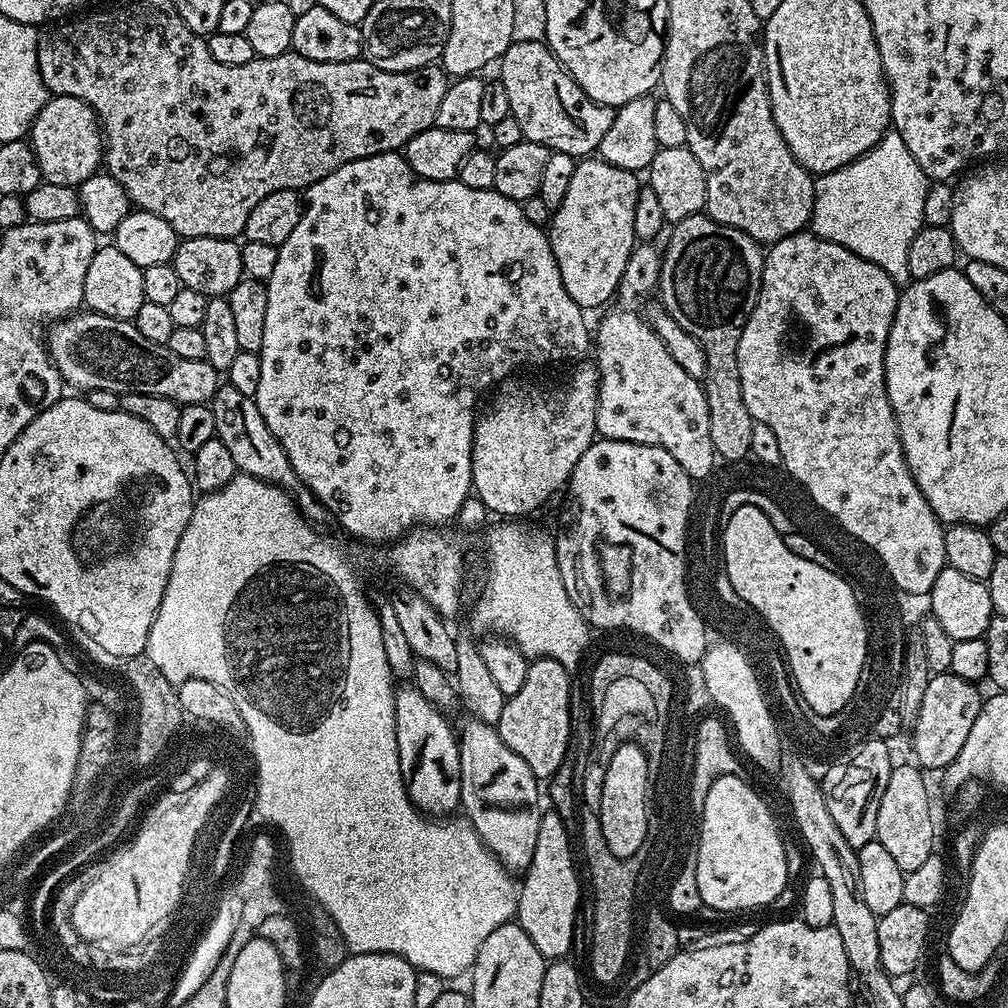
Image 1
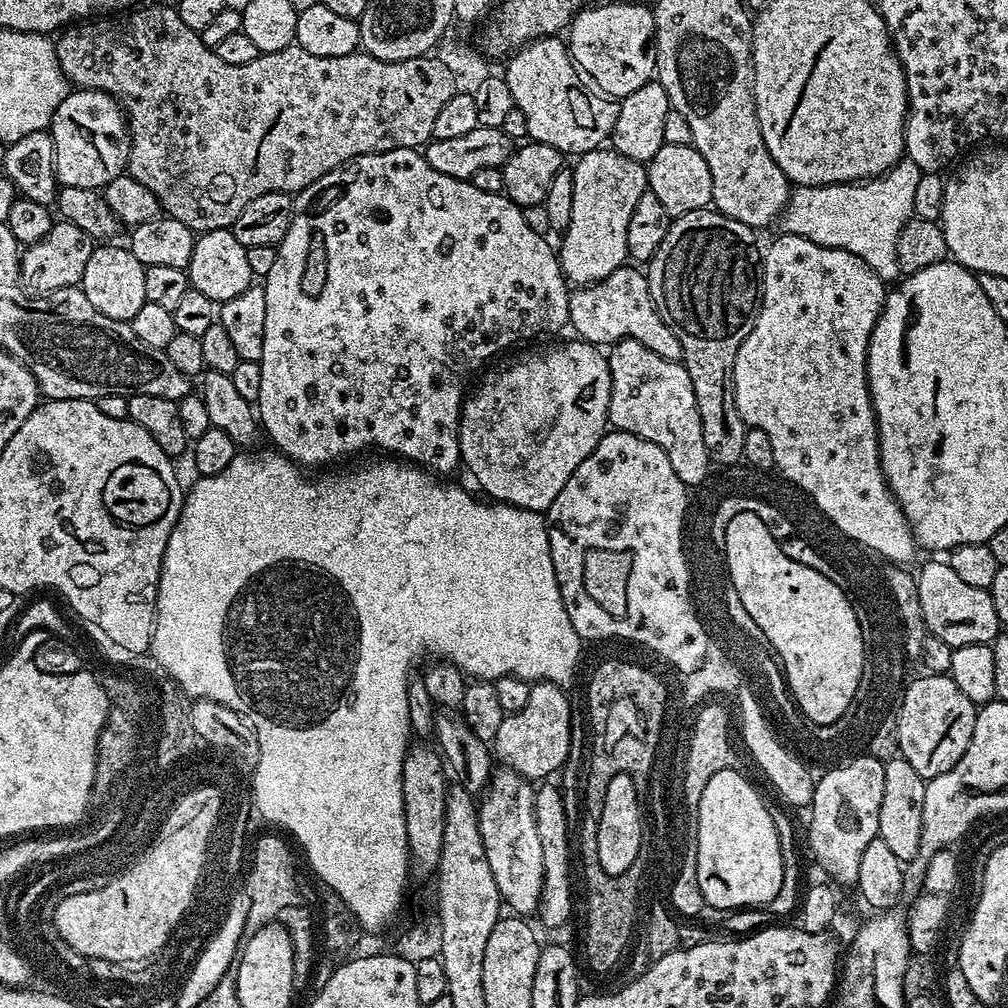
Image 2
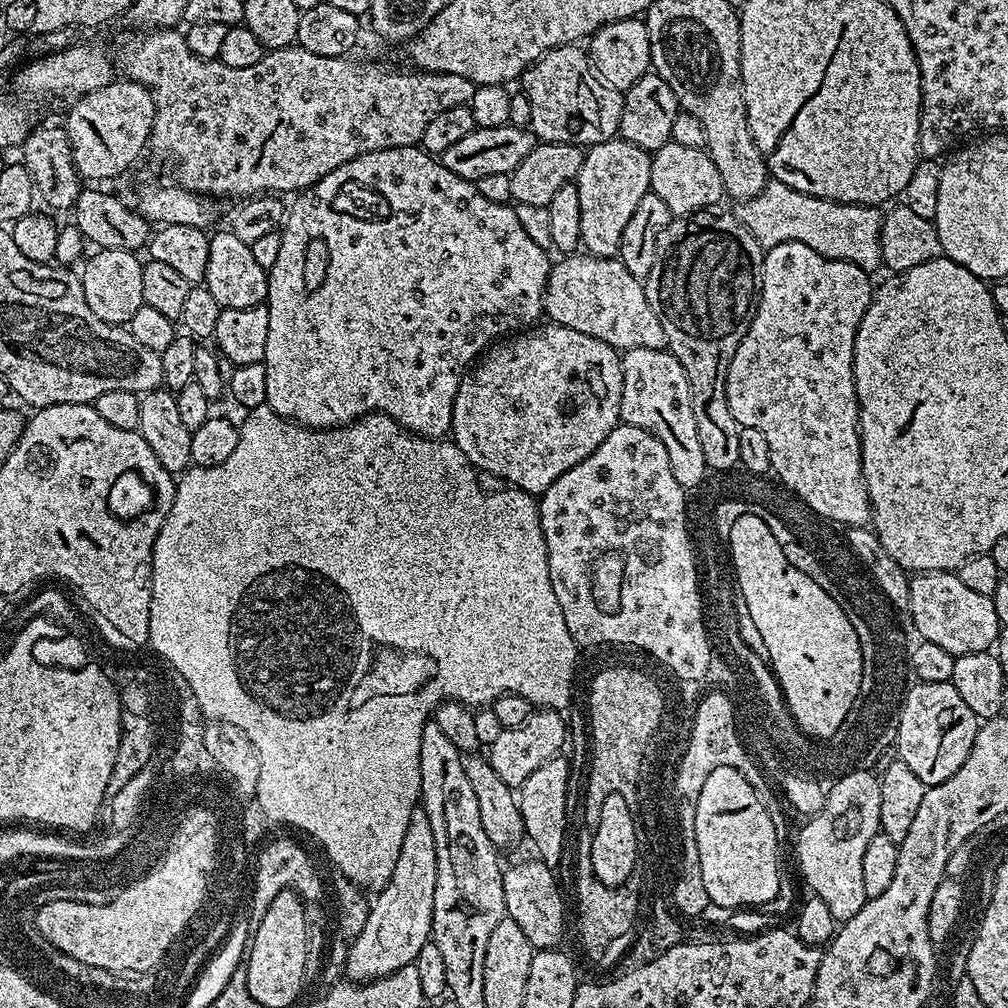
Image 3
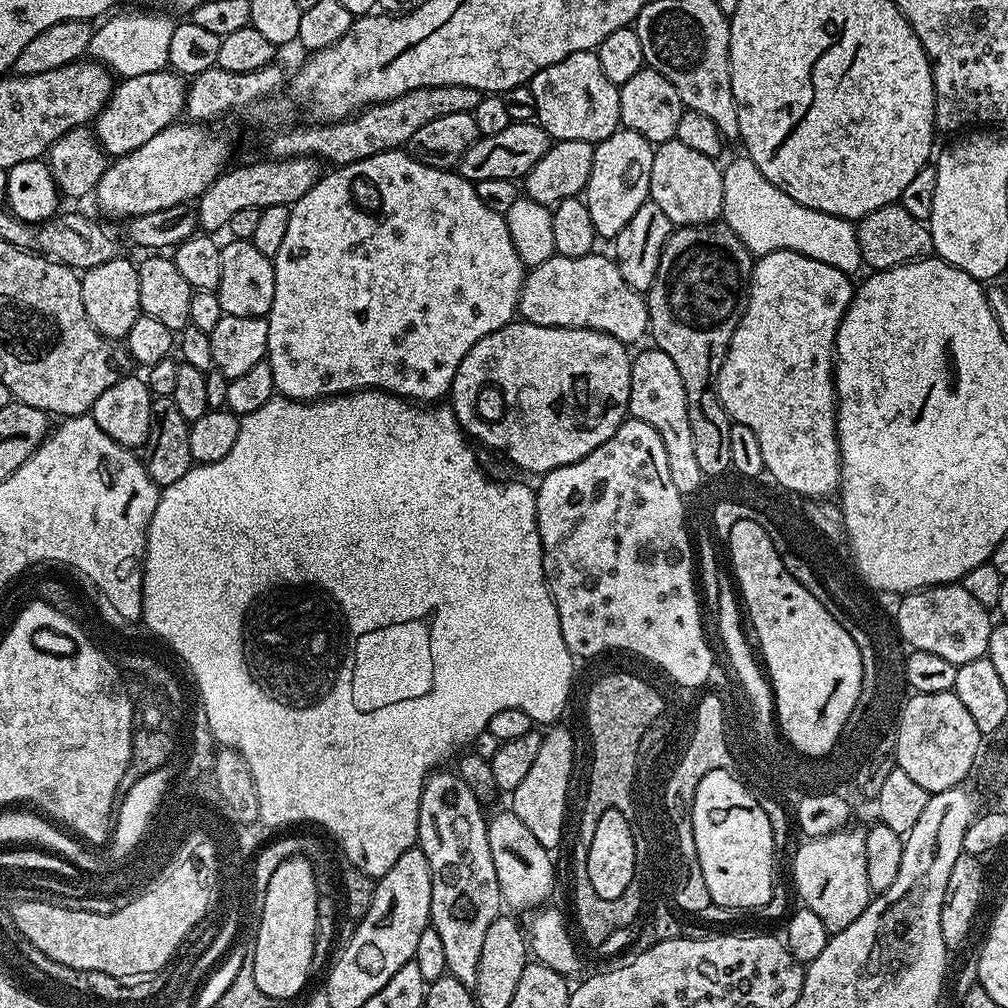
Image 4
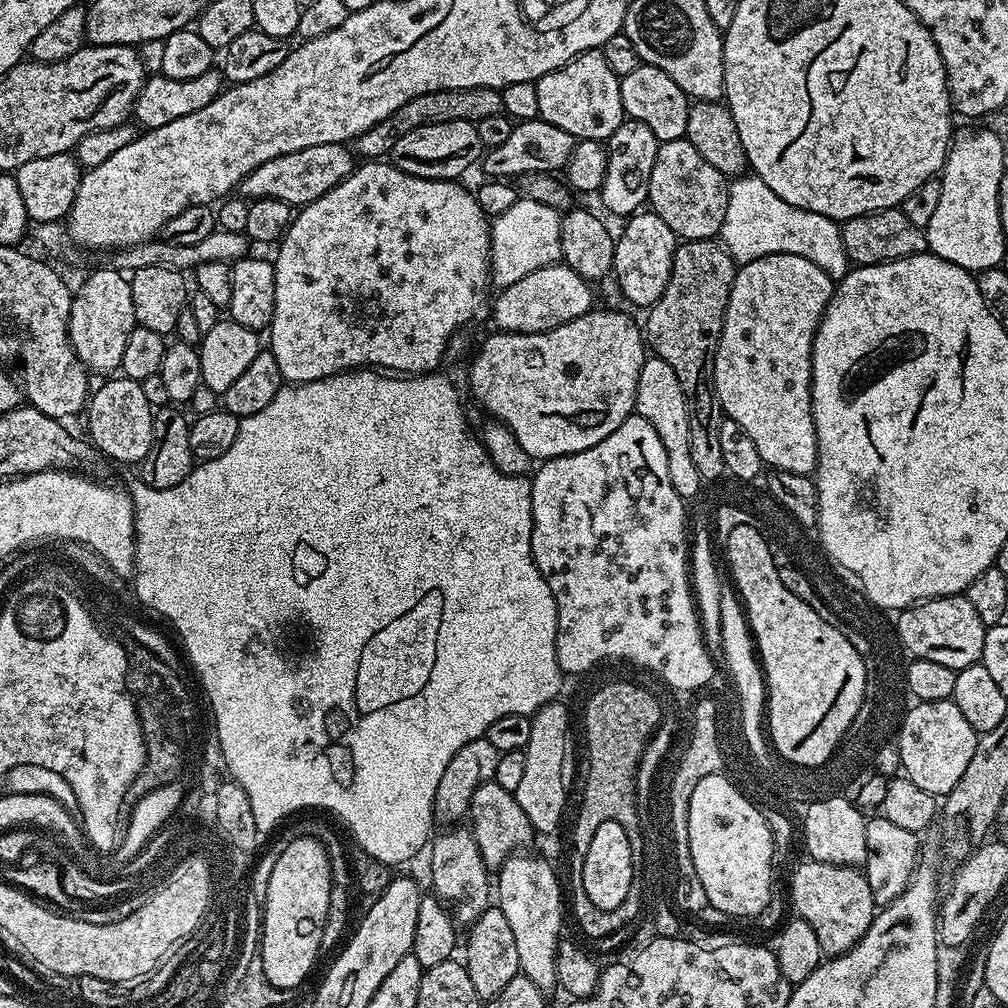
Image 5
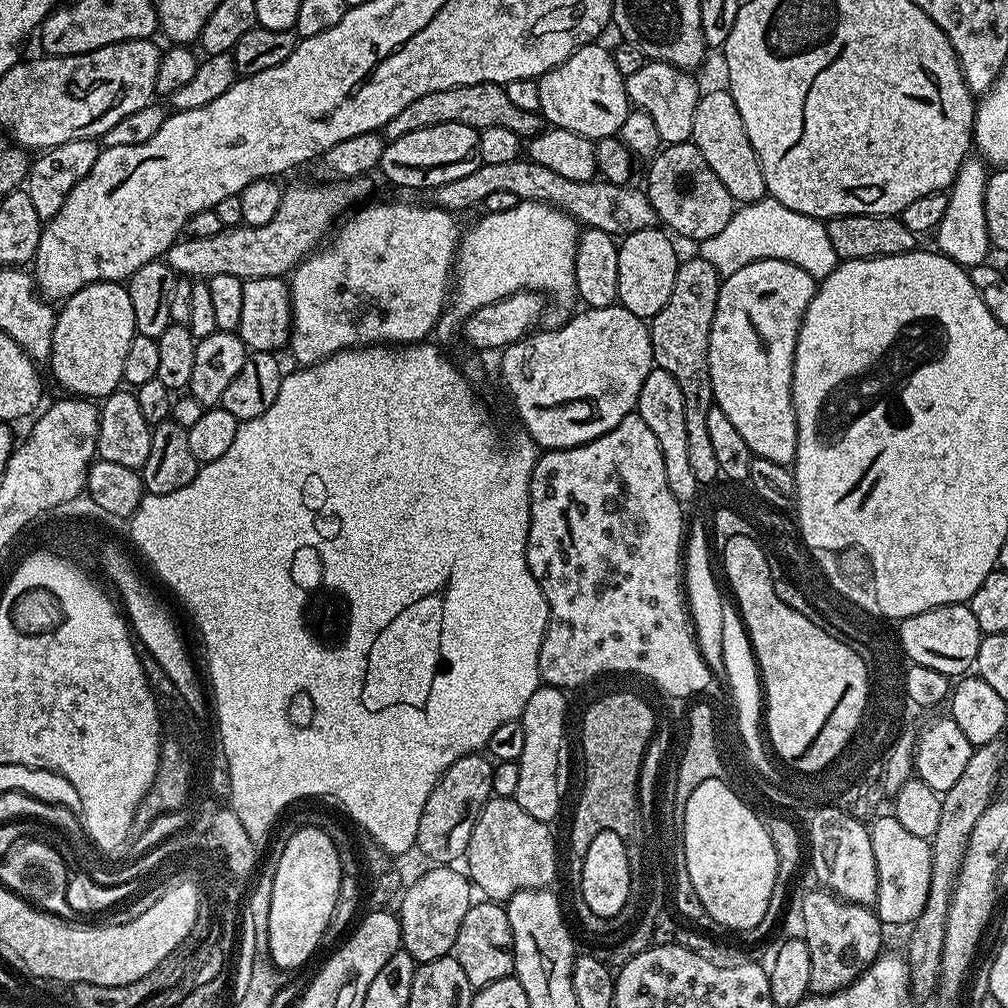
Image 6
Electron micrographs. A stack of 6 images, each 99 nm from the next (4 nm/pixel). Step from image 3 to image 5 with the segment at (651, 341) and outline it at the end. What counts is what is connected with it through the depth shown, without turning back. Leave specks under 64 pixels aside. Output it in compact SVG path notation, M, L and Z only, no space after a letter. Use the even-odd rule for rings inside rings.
M563 262L547 264L544 268L526 274L526 278L499 289L498 295L500 297L497 300L495 297L491 301L490 313L492 312L492 320L496 323L495 327L501 332L545 332L546 330L554 330L582 314L593 311L592 288L593 285L589 281L583 280L578 273L570 270L567 264Z

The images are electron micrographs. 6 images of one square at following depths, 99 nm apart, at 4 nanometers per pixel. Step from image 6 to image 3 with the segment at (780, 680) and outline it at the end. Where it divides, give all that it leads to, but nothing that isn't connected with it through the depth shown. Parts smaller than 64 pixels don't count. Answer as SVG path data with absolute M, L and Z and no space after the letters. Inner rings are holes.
M745 518L740 520L736 528L732 528L732 549L734 549L734 566L740 568L740 582L745 595L748 595L748 608L751 616L756 616L759 632L764 632L767 648L772 648L774 670L779 670L782 690L788 695L791 712L796 712L800 727L805 737L812 737L816 732L820 736L832 732L840 720L844 720L844 712L848 712L848 704L852 704L852 696L856 696L856 680L860 680L860 651L858 634L854 634L854 626L850 626L850 618L846 618L842 606L806 574L799 563L788 565L788 560L780 556L780 548L776 548L776 540L768 536L768 528L760 524L760 520Z

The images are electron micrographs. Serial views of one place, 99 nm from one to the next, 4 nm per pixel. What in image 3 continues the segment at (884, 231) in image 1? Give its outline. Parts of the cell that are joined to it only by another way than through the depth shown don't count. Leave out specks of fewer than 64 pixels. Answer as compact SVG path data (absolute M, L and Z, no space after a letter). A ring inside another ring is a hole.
M769 179L764 189L749 200L737 203L734 215L741 224L750 230L750 234L760 243L761 248L767 250L778 246L782 242L802 242L810 246L810 250L818 250L826 258L845 260L858 265L864 272L875 273L875 268L881 267L880 259L880 222L882 212L879 207L870 204L839 204L833 200L814 198L810 194L802 194L782 182Z

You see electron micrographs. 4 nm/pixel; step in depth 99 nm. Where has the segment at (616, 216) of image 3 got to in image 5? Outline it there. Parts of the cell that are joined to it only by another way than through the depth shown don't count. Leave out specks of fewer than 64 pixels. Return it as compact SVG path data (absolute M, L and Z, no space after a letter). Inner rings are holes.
M625 118L614 130L608 141L608 162L606 164L606 178L602 182L598 199L616 216L627 218L643 209L648 199L648 183L650 170L654 170L654 158L660 149L661 140L645 126L643 122Z

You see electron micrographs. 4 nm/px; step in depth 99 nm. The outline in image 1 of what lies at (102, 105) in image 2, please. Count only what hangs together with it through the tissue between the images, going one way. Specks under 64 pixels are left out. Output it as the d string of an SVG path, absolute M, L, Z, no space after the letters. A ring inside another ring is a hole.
M52 96L34 118L30 143L38 158L40 175L49 184L76 188L101 171L104 163L104 133L96 112L76 96Z

